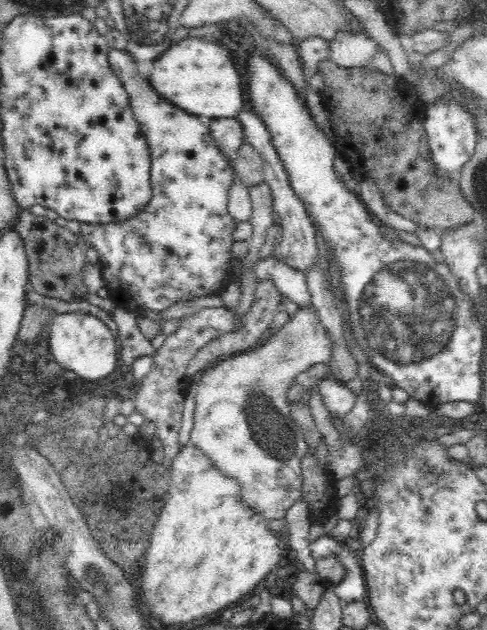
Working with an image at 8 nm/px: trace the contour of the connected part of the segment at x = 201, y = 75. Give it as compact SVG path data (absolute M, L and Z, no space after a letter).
M186 38L172 44L154 61L154 70L148 79L160 97L193 115L209 116L213 120L234 118L244 108L244 88L230 52L216 42Z

